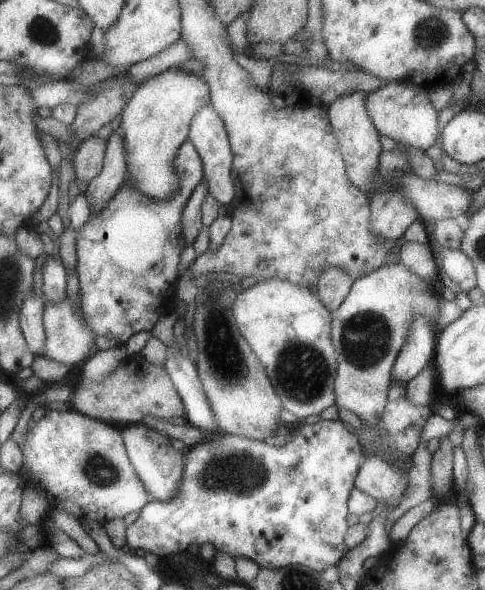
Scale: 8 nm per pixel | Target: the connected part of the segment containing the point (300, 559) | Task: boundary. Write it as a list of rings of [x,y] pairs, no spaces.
[[[322,419],[309,425],[300,423],[294,435],[294,440],[277,447],[270,442],[220,432],[187,448],[181,483],[175,495],[168,501],[152,499],[126,529],[127,543],[136,550],[156,554],[160,560],[184,552],[195,542],[213,544],[216,551],[234,558],[249,558],[260,569],[302,565],[322,573],[327,566],[337,565],[349,550],[345,543],[349,527],[347,502],[365,450],[359,436],[350,432],[340,419]]]

